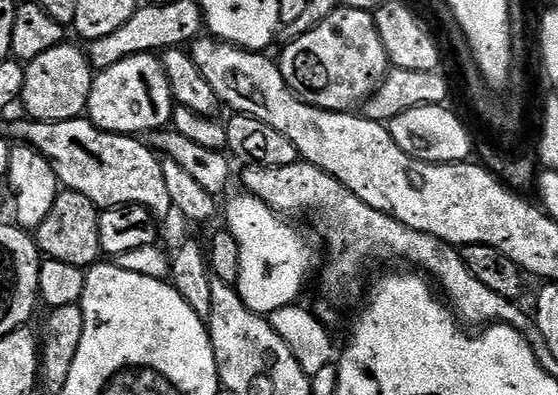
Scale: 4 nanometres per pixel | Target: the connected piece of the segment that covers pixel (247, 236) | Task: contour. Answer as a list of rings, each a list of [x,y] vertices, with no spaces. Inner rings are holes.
[[[238,191],[229,202],[223,205],[223,221],[227,224],[227,232],[235,235],[235,243],[239,243],[239,279],[235,286],[243,303],[253,313],[268,315],[279,311],[279,307],[287,307],[298,300],[301,288],[309,277],[309,268],[313,265],[313,249],[305,242],[305,237],[296,229],[296,224],[290,223],[282,214],[267,207],[257,197]]]

